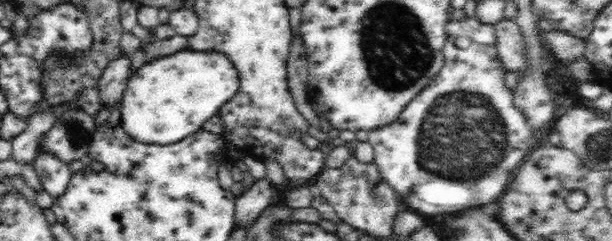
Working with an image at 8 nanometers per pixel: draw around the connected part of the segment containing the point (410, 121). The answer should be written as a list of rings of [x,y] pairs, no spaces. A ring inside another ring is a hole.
[[[467,17],[459,21],[449,21],[447,24],[447,39],[442,48],[443,60],[438,74],[428,82],[428,86],[424,86],[418,92],[418,96],[412,98],[412,102],[408,102],[402,112],[400,112],[396,120],[374,126],[368,130],[368,138],[366,140],[373,146],[374,161],[379,166],[381,175],[384,180],[387,180],[392,188],[395,188],[401,195],[401,201],[406,204],[411,210],[416,210],[419,214],[427,218],[434,219],[434,216],[456,215],[470,211],[470,206],[482,206],[482,204],[490,204],[496,202],[498,196],[506,188],[506,182],[512,174],[512,170],[517,168],[518,164],[525,158],[528,150],[535,147],[538,143],[536,138],[536,130],[531,125],[531,116],[523,108],[520,108],[515,103],[514,90],[506,87],[504,83],[504,74],[507,70],[504,68],[503,62],[499,58],[496,48],[496,37],[494,34],[494,27],[491,24],[484,24],[478,22],[478,19]]]

